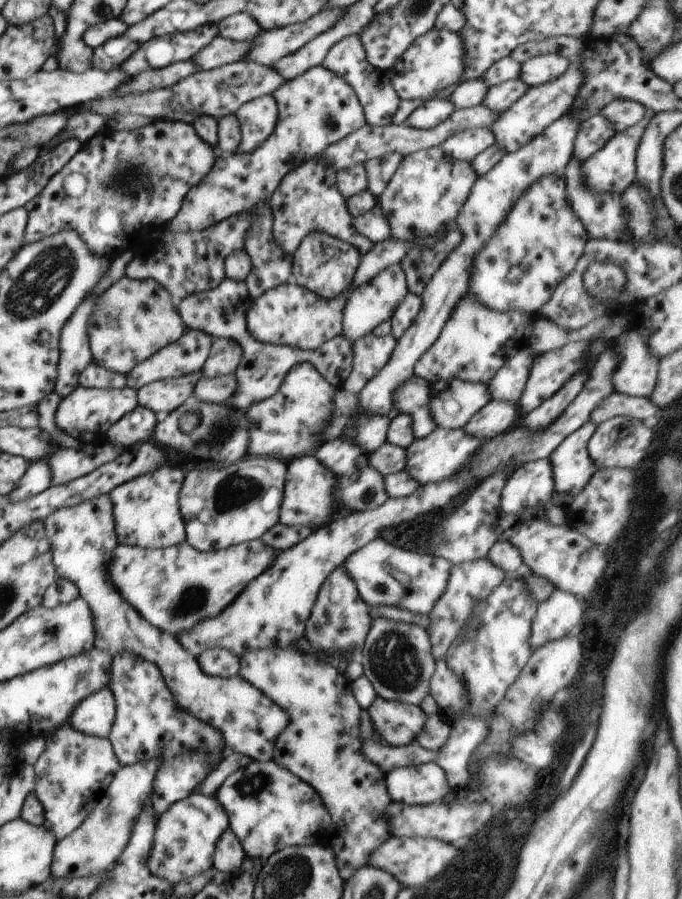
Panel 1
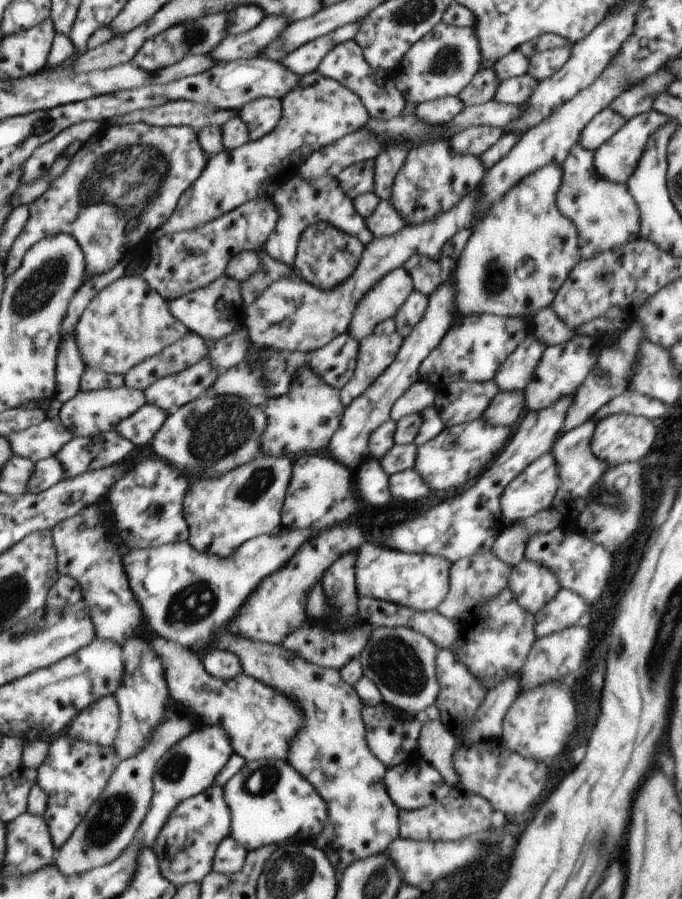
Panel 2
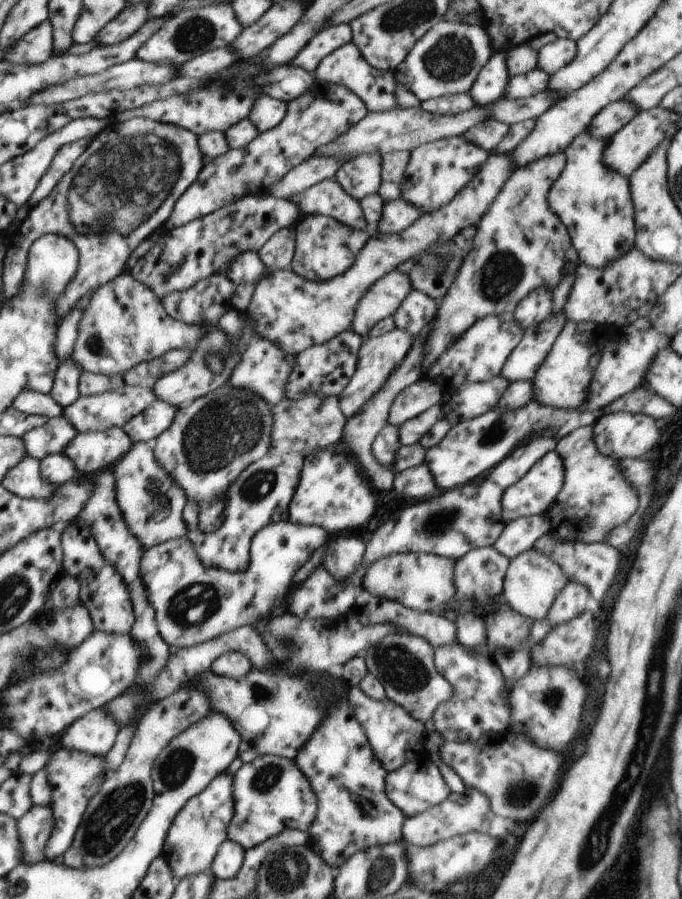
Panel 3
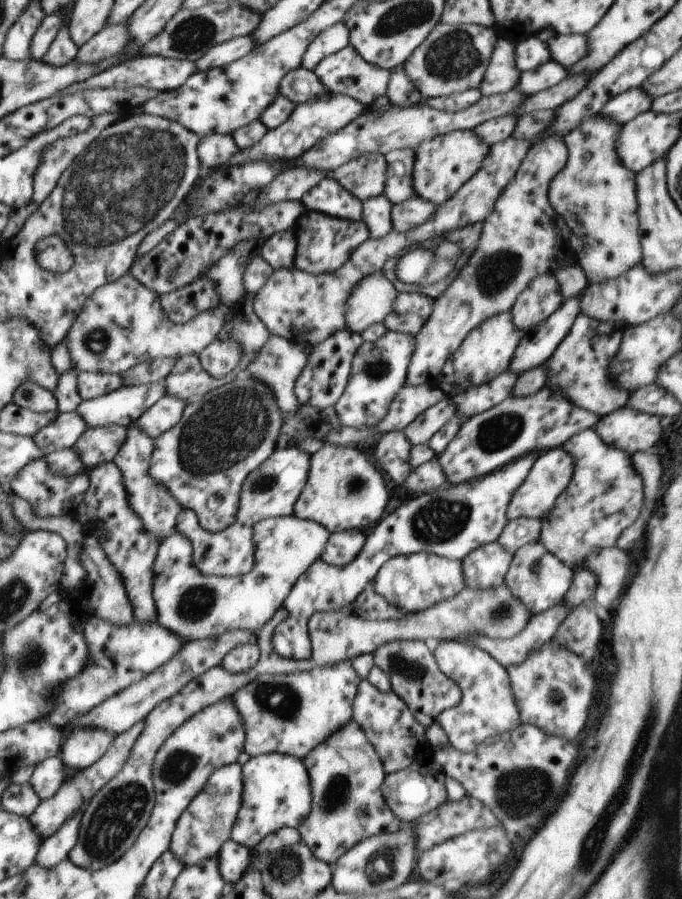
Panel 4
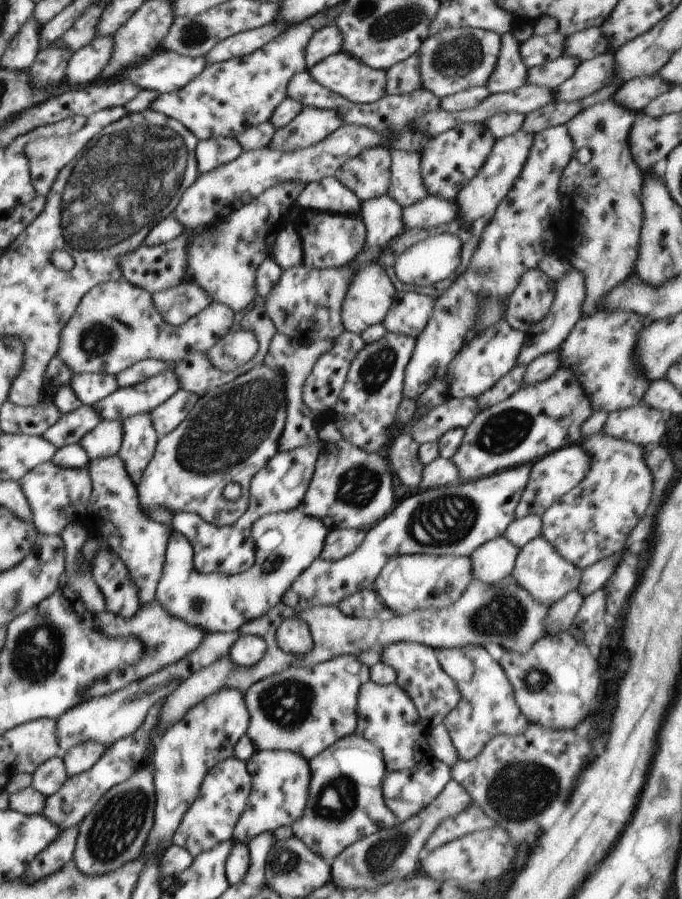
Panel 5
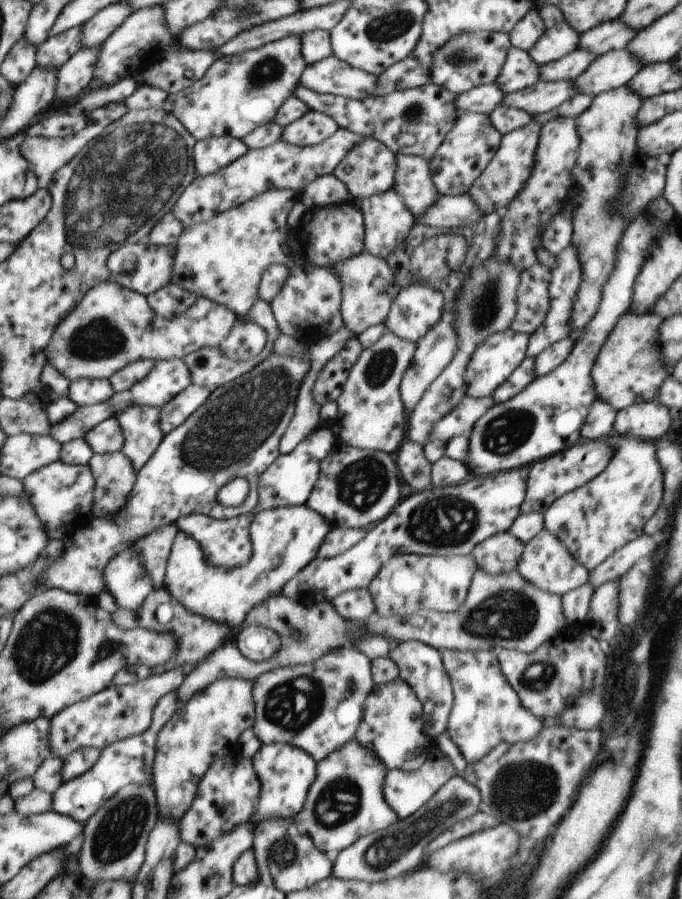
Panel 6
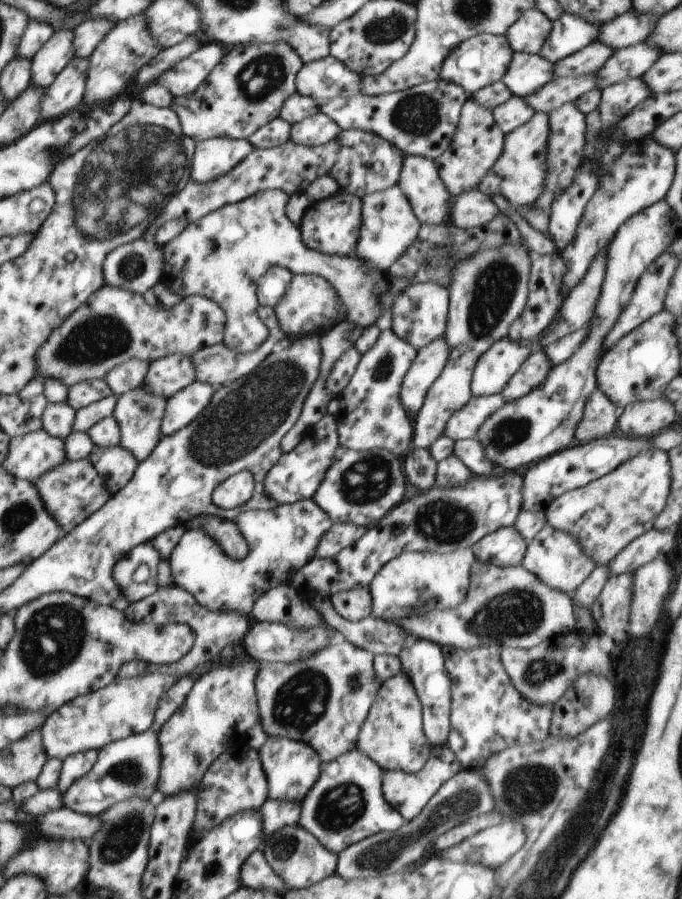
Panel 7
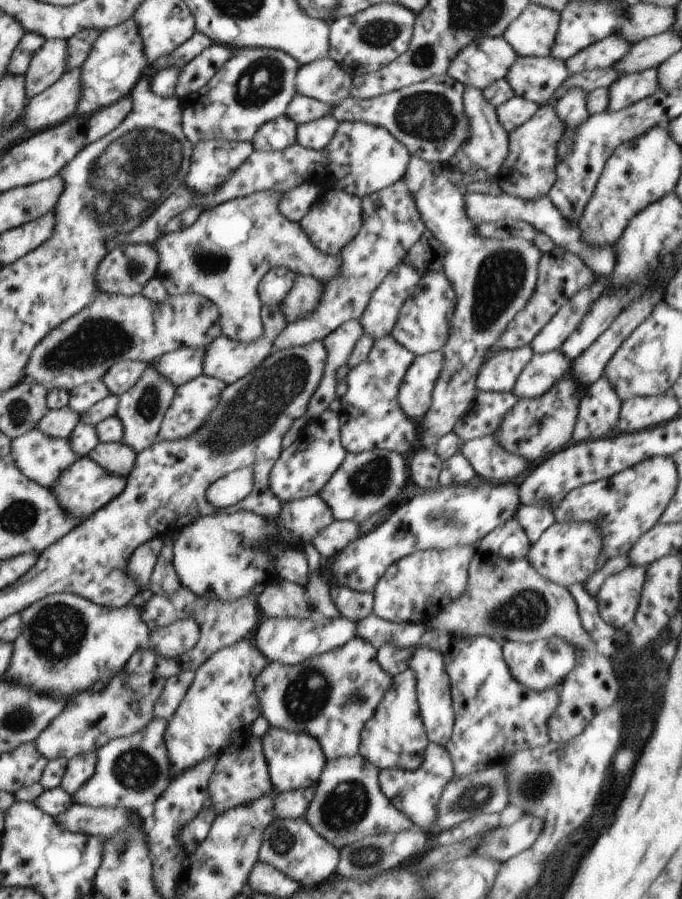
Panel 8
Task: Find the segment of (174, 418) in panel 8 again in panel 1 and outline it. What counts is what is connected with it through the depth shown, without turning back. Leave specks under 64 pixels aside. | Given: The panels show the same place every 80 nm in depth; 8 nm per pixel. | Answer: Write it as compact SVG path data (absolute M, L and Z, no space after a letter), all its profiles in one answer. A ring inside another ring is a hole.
M138 405L108 430L107 440L124 447L137 447L153 436L159 421L160 417L152 410Z

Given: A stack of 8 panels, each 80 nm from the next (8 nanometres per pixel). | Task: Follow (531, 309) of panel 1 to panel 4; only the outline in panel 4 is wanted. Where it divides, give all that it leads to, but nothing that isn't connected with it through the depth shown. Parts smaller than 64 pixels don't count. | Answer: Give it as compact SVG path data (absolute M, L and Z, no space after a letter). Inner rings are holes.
M547 137L532 144L528 149L514 178L498 197L492 214L484 220L480 242L474 249L472 258L469 258L464 265L458 278L448 285L448 290L435 300L430 318L415 336L415 347L407 370L406 385L437 384L441 372L440 366L458 350L470 331L491 316L510 311L516 299L530 288L538 276L553 275L556 268L576 264L572 252L568 252L570 232L566 230L563 218L552 208L547 193L551 180L566 166L569 157L563 140L559 137Z

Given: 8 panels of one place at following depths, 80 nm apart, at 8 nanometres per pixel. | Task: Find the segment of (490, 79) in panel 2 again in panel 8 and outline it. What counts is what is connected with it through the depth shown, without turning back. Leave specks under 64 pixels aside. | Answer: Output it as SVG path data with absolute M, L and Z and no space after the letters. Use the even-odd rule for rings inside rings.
M519 56L505 79L520 98L546 105L553 100L554 91L570 75L563 60L548 56Z

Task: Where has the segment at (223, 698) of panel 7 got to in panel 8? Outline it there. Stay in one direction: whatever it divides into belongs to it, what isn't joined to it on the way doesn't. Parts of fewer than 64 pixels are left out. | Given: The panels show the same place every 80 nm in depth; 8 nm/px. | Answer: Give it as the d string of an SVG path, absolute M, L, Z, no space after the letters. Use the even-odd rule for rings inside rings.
M250 637L220 649L198 668L188 694L166 725L165 745L169 780L172 783L204 761L204 758L220 755L222 750L230 746L232 738L240 738L244 728L250 728L261 715L260 703L255 693L255 680L267 663L265 656Z

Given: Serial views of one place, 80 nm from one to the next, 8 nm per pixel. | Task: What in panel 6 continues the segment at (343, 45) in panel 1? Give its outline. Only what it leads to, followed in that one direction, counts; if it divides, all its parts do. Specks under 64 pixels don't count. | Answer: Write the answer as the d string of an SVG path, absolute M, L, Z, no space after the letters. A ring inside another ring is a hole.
M334 54L307 65L299 80L310 90L356 100L376 96L378 81L378 76L350 66Z

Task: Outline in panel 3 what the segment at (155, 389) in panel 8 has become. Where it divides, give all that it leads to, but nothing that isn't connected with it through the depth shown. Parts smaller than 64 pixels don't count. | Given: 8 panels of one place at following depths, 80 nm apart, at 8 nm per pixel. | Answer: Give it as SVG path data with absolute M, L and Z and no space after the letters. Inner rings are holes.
M134 443L129 451L112 467L115 476L115 495L126 526L144 548L152 548L172 538L187 536L187 526L182 513L187 496L175 480L163 471L156 460L152 443Z

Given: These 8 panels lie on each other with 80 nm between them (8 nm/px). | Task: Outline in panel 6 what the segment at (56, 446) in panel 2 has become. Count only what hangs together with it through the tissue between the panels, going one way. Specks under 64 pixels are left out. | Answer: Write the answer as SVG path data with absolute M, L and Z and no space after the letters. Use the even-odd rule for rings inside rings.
M107 402L78 407L68 418L51 426L49 434L61 445L83 436L103 420L114 416L111 404Z

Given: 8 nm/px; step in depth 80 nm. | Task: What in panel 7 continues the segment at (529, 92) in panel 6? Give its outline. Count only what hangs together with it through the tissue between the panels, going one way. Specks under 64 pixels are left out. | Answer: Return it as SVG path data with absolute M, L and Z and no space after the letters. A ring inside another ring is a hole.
M590 73L582 76L567 76L552 79L538 91L527 96L524 102L536 113L549 115L564 103L575 101L597 86L597 76Z

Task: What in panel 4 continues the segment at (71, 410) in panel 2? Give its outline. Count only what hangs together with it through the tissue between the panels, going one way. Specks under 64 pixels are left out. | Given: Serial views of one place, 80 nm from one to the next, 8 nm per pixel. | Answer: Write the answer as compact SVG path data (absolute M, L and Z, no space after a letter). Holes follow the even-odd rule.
M163 380L136 386L123 384L115 391L83 400L75 412L84 419L87 427L120 425L128 428L166 394Z

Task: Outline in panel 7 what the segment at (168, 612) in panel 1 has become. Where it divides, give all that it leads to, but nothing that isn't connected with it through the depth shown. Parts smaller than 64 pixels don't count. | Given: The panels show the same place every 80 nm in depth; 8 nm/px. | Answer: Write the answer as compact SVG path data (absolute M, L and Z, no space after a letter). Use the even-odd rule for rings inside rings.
M312 499L301 500L294 504L275 504L272 509L258 509L246 511L234 518L234 521L241 530L249 544L248 556L244 560L232 560L222 552L217 542L210 538L210 535L202 529L188 529L180 538L176 548L169 556L169 567L171 568L172 585L185 590L191 594L196 602L214 612L228 612L234 610L242 616L247 616L250 606L254 606L256 598L264 594L272 584L282 584L291 576L291 573L299 571L315 557L315 552L322 536L333 525L329 514L324 512Z

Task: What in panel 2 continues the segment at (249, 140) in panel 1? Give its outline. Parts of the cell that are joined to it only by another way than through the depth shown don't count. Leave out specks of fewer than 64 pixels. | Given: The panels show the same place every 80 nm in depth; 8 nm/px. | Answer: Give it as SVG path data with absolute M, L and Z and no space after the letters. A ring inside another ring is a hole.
M259 97L248 102L238 112L239 118L246 124L249 141L256 141L276 128L283 109L280 99Z

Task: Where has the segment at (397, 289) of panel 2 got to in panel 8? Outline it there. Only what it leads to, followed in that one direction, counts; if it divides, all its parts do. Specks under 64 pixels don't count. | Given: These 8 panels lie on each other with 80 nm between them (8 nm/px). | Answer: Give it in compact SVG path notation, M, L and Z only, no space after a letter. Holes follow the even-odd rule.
M258 191L245 197L230 199L221 205L203 210L188 228L161 235L152 245L158 251L156 277L164 282L170 295L198 293L210 299L220 313L221 332L236 343L250 344L263 335L261 300L258 287L263 276L276 267L284 267L297 275L310 275L315 279L331 281L341 268L340 255L327 255L313 246L299 223L286 218L279 209L283 192Z

